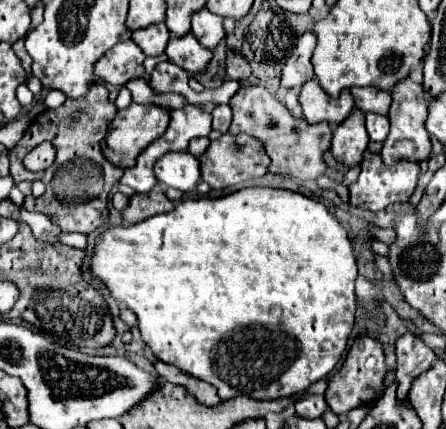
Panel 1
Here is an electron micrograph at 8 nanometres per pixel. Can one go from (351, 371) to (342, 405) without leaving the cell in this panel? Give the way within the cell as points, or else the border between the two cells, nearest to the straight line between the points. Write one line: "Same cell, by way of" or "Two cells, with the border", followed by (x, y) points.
Same cell, by way of (345, 389)

